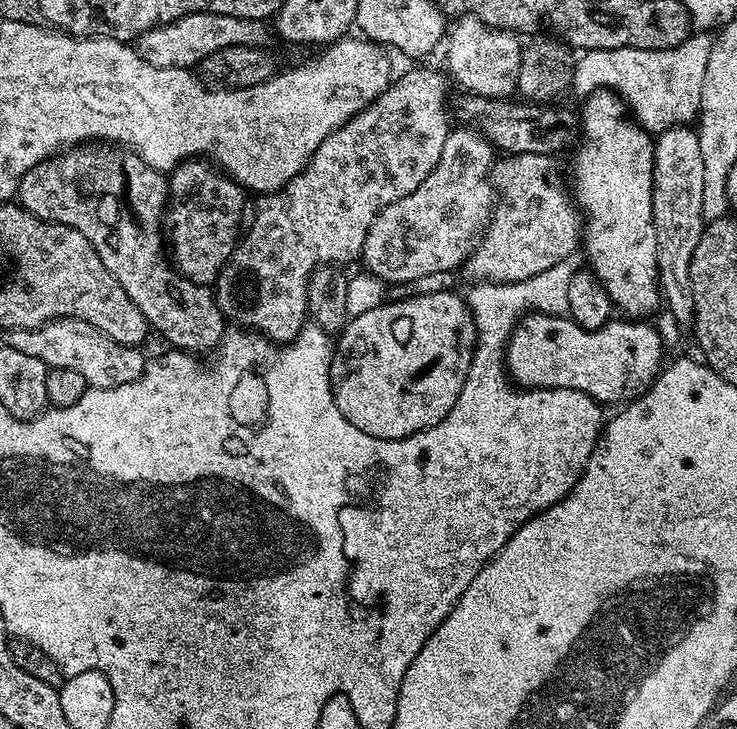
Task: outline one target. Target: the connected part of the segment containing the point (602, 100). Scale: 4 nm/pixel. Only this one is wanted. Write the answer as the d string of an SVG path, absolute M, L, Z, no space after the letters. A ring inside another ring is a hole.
M597 90L585 100L588 101L584 109L578 112L582 135L575 149L576 157L572 160L572 180L570 176L570 192L582 213L582 248L588 251L591 271L610 294L613 305L629 317L648 318L662 304L658 234L652 213L654 140L635 124L637 121L631 115L624 116L625 105L611 91Z

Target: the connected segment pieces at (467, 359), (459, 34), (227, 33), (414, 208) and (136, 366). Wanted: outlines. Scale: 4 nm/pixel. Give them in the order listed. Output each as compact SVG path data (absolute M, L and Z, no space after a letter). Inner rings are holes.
M424 292L421 296L408 296L405 300L392 300L380 305L374 310L366 310L366 314L358 314L351 317L344 325L343 332L339 333L335 341L332 354L332 393L338 410L358 430L370 434L374 438L383 440L401 440L412 436L415 432L421 432L434 427L442 422L450 414L454 402L458 402L458 394L462 394L462 386L468 377L468 371L472 365L472 354L476 347L476 323L472 321L472 312L468 309L468 301L463 295L456 292Z
M462 16L451 25L446 36L446 48L448 44L448 68L446 72L453 81L456 80L464 87L463 91L478 96L491 96L493 98L509 97L517 89L520 79L520 53L522 51L521 37L511 31L502 28L492 28L483 24L476 16Z
M199 12L183 16L174 22L142 33L134 41L134 49L137 55L148 62L150 66L192 70L197 67L195 64L202 63L201 65L203 65L205 61L215 56L218 50L239 44L251 45L253 43L252 36L258 35L260 28L261 25L254 20Z
M472 126L453 127L446 138L446 146L442 146L442 154L430 170L430 174L406 198L398 198L398 202L390 202L386 210L374 218L370 226L370 234L366 234L366 242L362 253L362 264L365 264L371 275L384 281L385 285L408 284L411 280L424 280L427 276L436 276L439 272L452 272L461 267L473 248L483 237L488 221L494 215L494 189L492 187L492 168L494 165L494 149L479 131Z
M73 316L51 320L38 331L29 331L27 336L27 347L33 356L41 359L48 368L65 368L82 374L89 388L113 388L129 384L144 372L146 356L140 353L139 347L127 348L124 344L114 342L114 338L90 326L90 322L82 322Z

